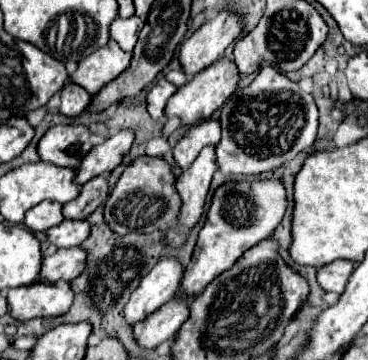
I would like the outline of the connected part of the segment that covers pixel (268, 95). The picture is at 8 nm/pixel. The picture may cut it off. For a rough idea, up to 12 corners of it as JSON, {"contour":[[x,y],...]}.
{"contour":[[277,67],[221,107],[219,171],[259,175],[309,149],[313,95]]}

